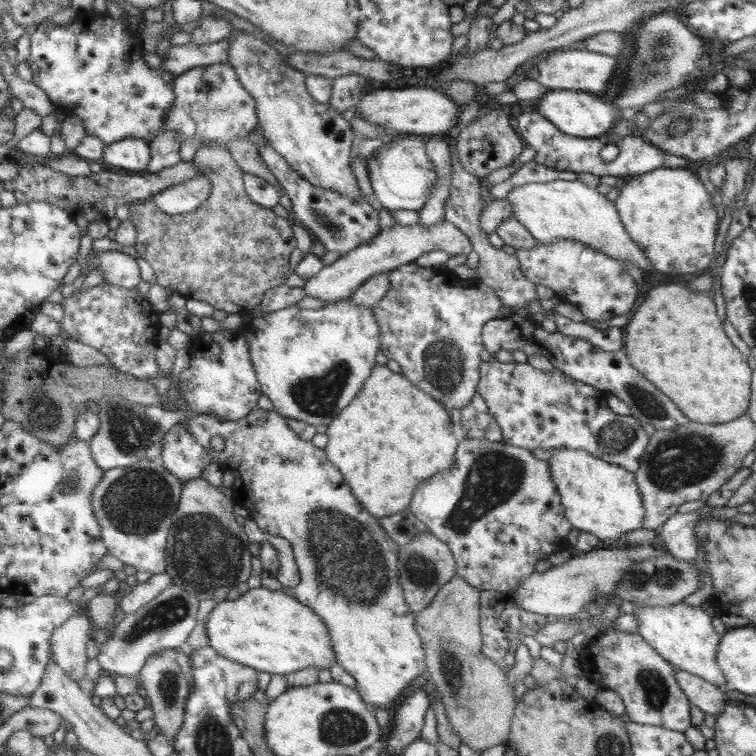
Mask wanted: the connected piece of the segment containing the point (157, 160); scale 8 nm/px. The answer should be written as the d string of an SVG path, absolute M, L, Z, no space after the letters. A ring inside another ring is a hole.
M163 130L153 141L153 160L147 172L156 173L168 167L180 164L180 148L182 148L182 136L172 130Z

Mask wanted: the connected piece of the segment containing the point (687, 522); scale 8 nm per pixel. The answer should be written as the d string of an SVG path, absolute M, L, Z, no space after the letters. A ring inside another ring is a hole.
M700 509L688 513L674 513L666 522L661 526L662 530L658 533L664 541L666 552L674 557L684 559L688 563L694 563L697 556L698 544L696 544L696 526L700 520Z

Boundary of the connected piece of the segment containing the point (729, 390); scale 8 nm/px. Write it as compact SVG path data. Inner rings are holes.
M680 284L654 286L648 300L638 306L624 326L623 351L630 364L662 390L692 422L718 424L747 414L750 404L751 369L746 356L738 352L722 330L712 298L706 292L694 292Z

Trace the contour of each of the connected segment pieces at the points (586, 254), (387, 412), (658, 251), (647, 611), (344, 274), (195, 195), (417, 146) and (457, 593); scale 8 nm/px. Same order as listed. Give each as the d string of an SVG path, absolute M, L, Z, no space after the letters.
M582 242L538 243L529 250L516 249L516 258L526 280L536 286L548 286L564 302L576 306L587 319L601 322L624 316L632 310L638 298L638 287L626 266Z
M378 365L366 382L362 394L354 400L350 410L344 410L336 422L327 431L329 442L326 447L330 460L346 474L354 494L362 498L362 504L378 517L392 516L406 510L418 486L432 478L438 472L443 473L454 468L458 461L458 449L461 443L461 432L454 424L450 409L434 395L418 388L403 372L390 370L388 365Z
M658 168L638 175L638 178L632 178L620 189L620 194L613 203L628 237L648 256L658 272L692 275L714 264L714 240L721 210L716 205L712 206L714 202L694 169Z
M679 602L655 607L638 605L633 614L638 620L637 633L650 646L653 646L654 650L662 655L662 658L675 667L701 677L716 686L727 683L720 666L716 664L716 649L718 649L721 636L712 625L712 616L709 611Z
M448 220L431 228L421 226L420 223L415 226L401 226L396 223L389 231L384 230L374 243L362 246L360 249L340 257L331 266L325 266L325 270L310 278L304 288L307 296L335 303L353 297L374 276L380 276L386 272L392 273L400 266L416 262L422 254L438 249L452 255L466 256L472 254L474 246L470 238L467 238L467 235L458 226Z
M208 178L188 180L172 186L154 198L157 206L171 216L197 212L212 196L214 186Z
M400 134L398 140L382 146L382 150L370 158L369 177L374 188L374 197L390 212L396 210L422 211L430 201L432 189L438 183L438 170L434 170L426 142L421 135Z
M457 575L442 588L437 600L430 605L430 608L416 614L417 628L425 641L432 688L441 697L451 724L463 739L463 743L476 749L480 755L484 754L486 749L507 745L508 738L511 736L513 718L516 716L514 708L517 708L516 696L510 686L509 676L506 675L503 663L484 653L485 638L481 625L482 595L482 590L472 586L466 578Z

